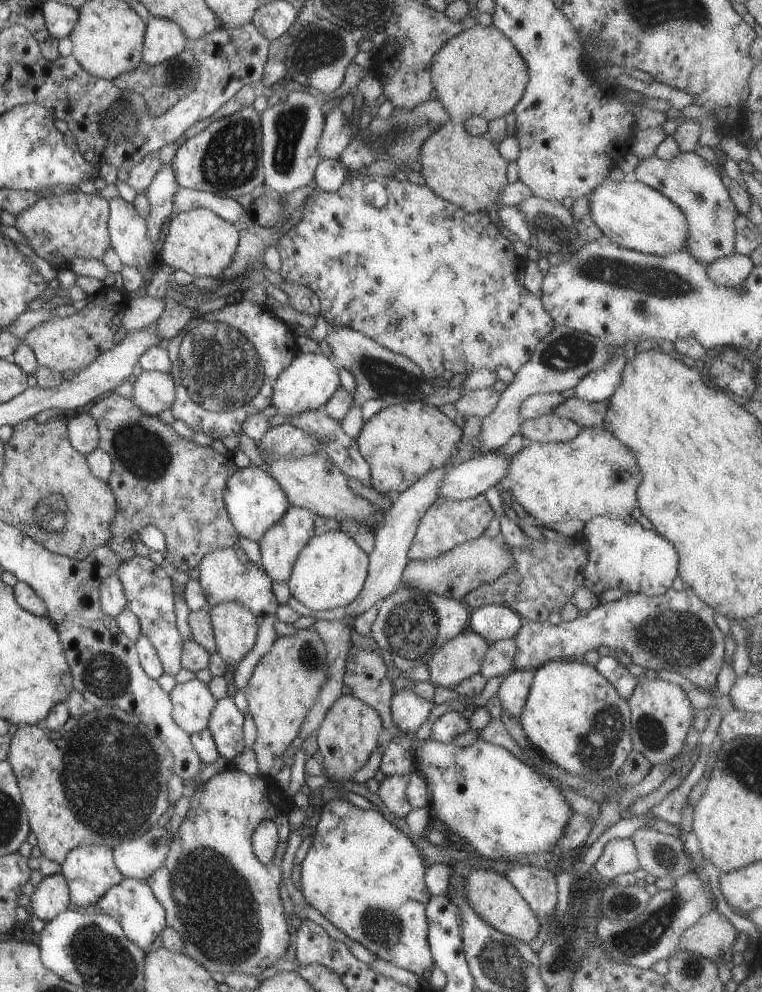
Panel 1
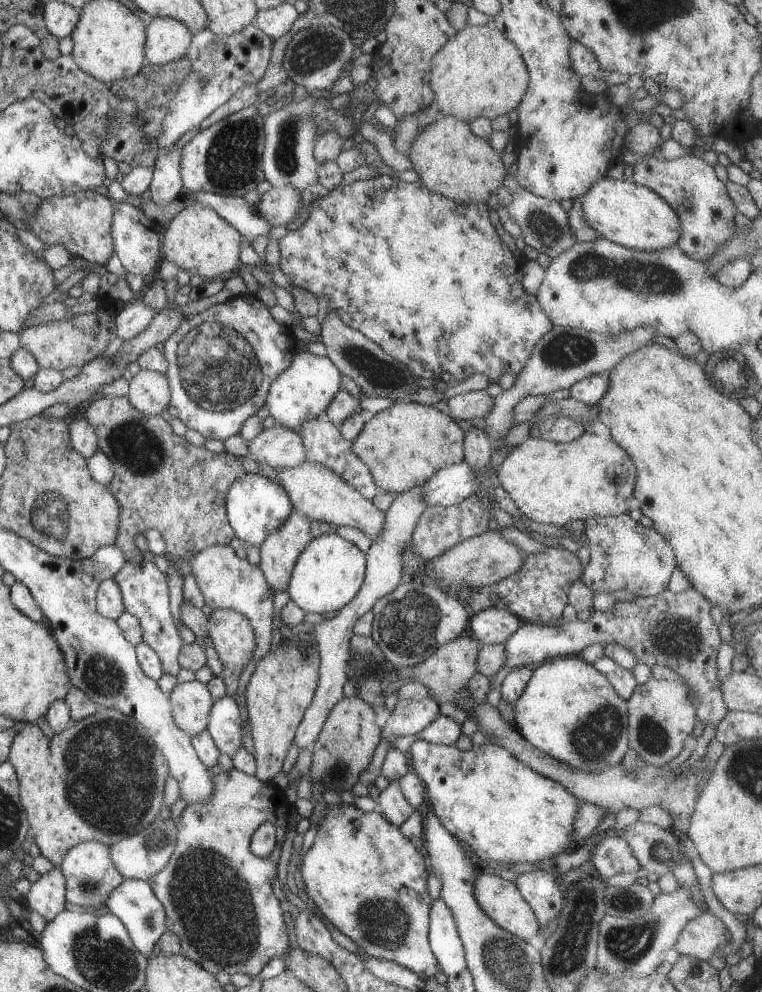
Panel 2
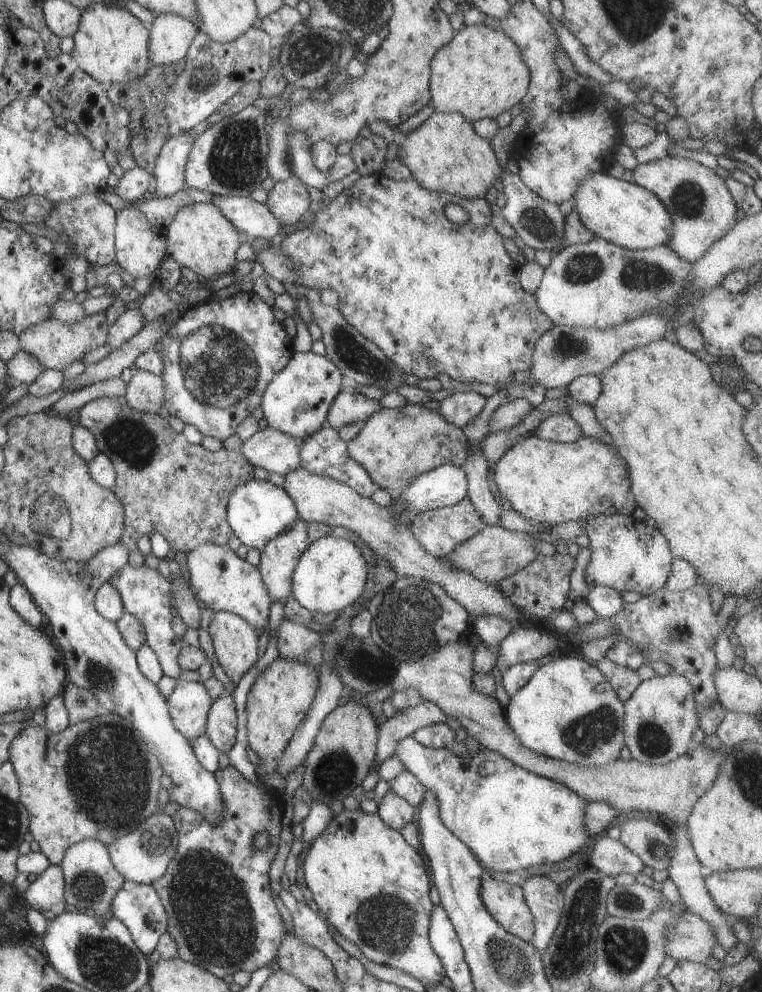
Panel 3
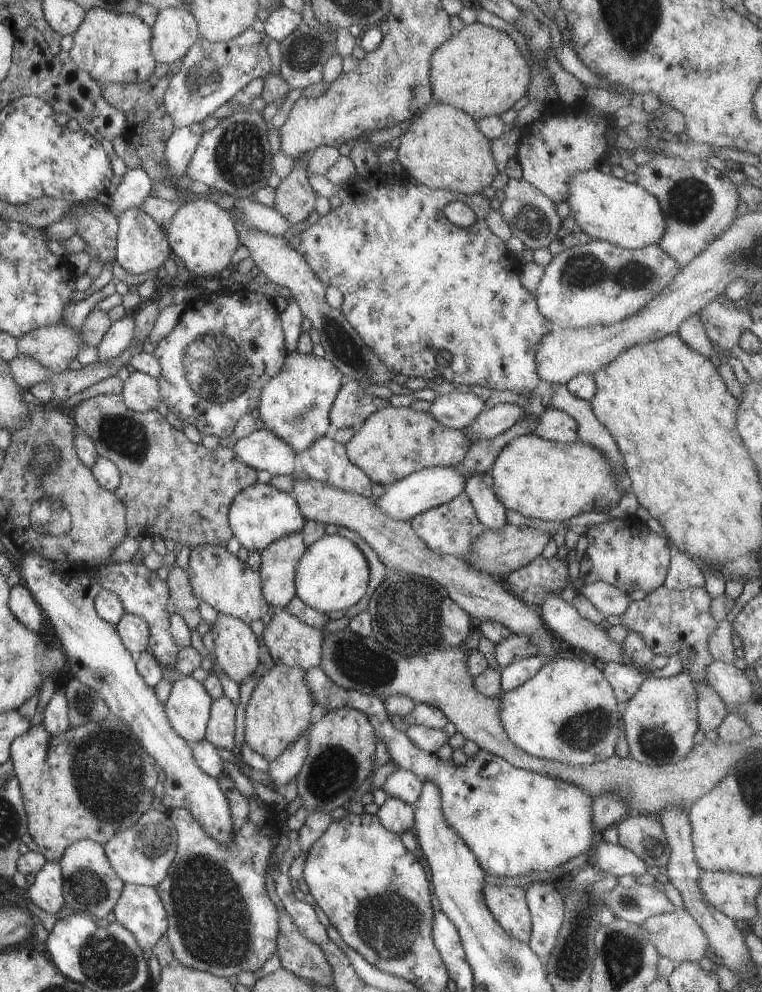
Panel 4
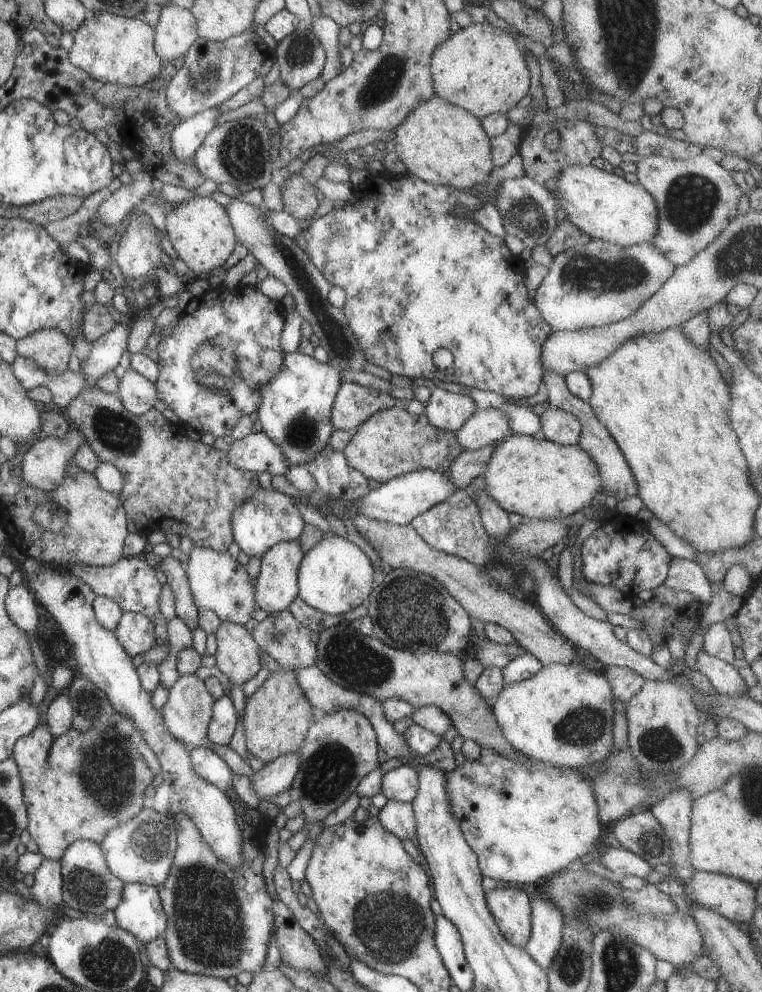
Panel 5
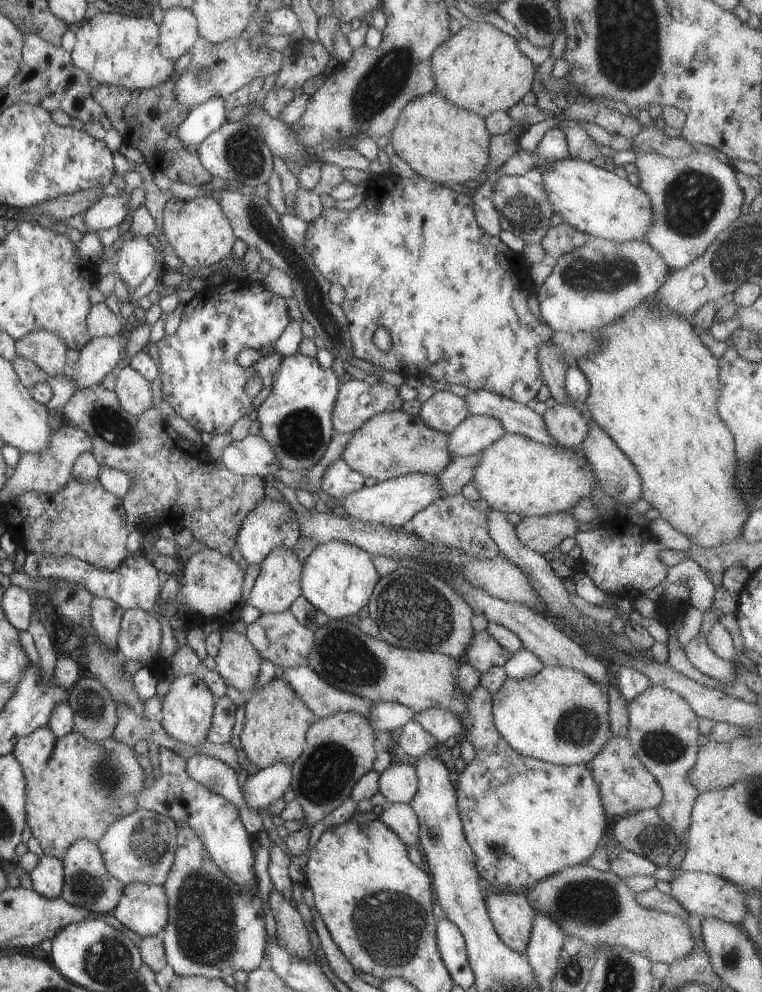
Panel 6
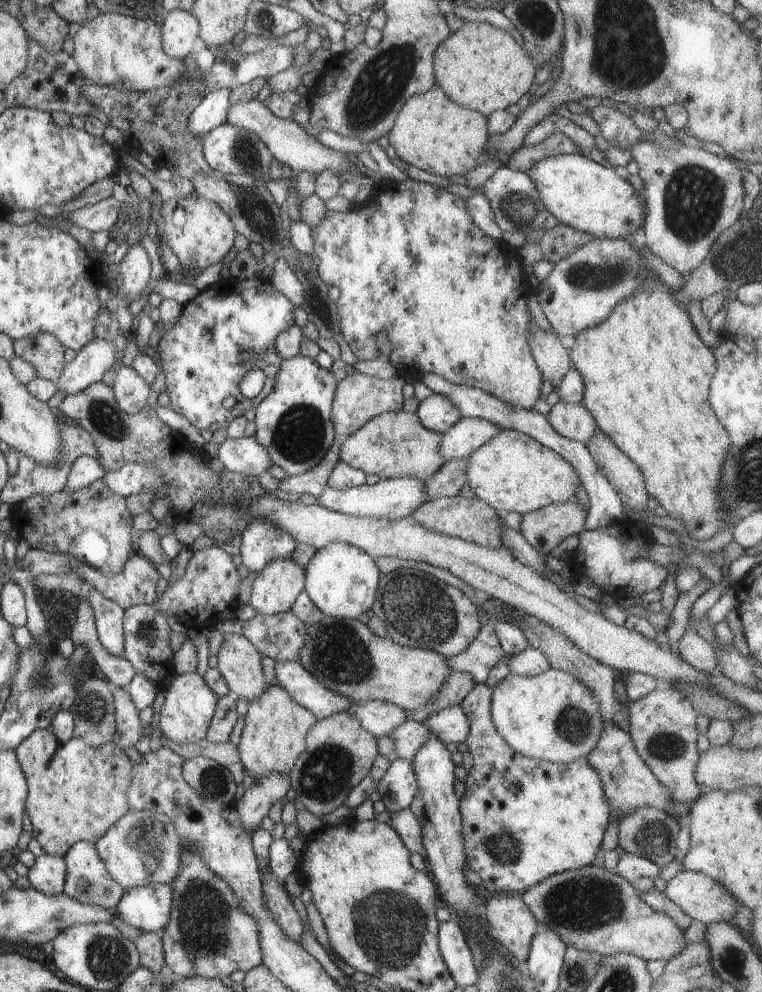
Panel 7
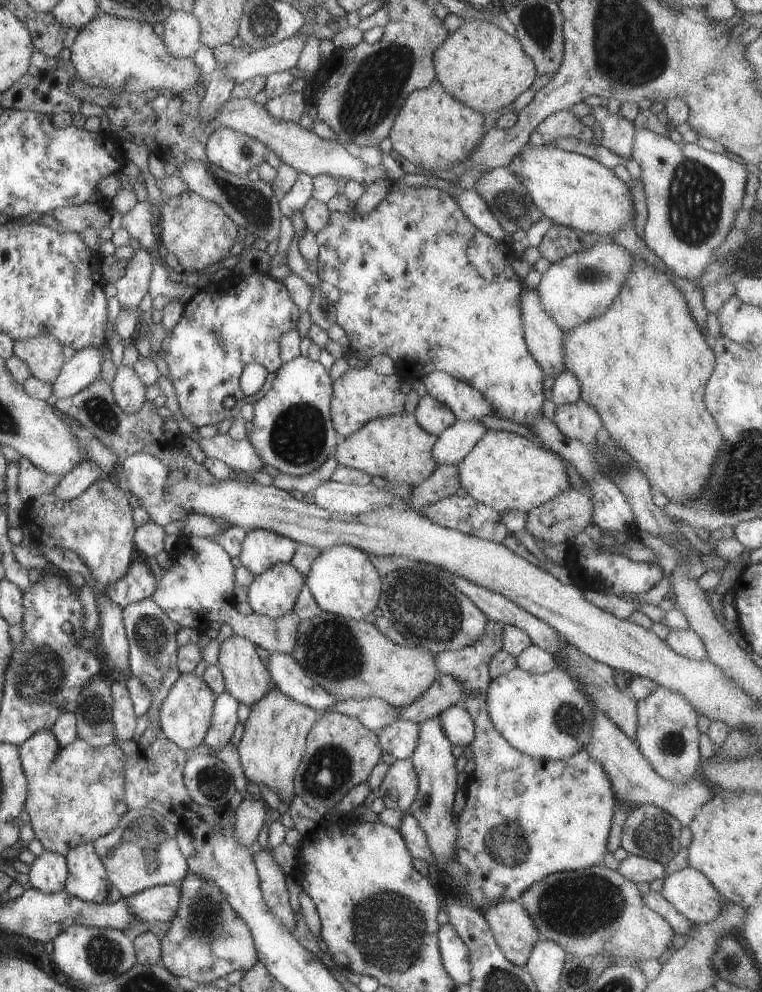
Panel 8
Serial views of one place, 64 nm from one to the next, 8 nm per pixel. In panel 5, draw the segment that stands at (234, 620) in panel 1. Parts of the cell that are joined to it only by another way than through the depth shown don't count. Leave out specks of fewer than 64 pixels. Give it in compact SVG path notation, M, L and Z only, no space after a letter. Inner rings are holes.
M229 620L220 621L214 632L215 664L219 672L227 676L230 684L242 686L260 669L260 650L253 640L252 632L245 626L233 624Z

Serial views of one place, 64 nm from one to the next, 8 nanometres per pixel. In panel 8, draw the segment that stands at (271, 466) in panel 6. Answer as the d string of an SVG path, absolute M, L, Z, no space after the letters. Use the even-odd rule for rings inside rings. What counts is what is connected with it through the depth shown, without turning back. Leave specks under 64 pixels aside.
M215 434L211 438L199 438L196 442L207 458L216 458L225 462L232 470L252 474L263 466L255 448L247 438L235 440L226 434Z

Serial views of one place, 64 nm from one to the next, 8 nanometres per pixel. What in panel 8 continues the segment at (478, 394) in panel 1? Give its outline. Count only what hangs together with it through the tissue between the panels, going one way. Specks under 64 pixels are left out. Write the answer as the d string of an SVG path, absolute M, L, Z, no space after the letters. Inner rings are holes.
M429 395L420 396L415 407L414 416L417 424L425 432L437 436L445 430L454 420L455 416L447 406L439 404Z

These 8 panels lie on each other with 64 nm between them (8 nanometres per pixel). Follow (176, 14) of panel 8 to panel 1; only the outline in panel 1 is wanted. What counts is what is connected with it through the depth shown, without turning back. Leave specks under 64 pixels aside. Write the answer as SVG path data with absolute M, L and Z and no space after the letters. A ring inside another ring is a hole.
M150 17L144 31L142 61L157 65L182 52L189 42L177 23L160 17Z

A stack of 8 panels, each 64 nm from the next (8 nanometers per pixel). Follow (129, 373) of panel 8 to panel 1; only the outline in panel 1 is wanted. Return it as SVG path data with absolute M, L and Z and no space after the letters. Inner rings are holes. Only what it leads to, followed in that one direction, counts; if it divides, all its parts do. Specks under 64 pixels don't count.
M142 371L132 383L132 404L142 414L158 416L171 407L174 400L174 385L168 373Z

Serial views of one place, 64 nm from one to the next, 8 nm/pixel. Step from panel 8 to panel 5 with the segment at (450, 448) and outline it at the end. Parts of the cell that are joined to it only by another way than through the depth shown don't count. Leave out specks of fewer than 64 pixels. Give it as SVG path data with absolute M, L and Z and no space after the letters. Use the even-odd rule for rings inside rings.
M487 408L476 410L455 431L455 442L465 450L477 450L491 442L501 440L509 432L509 418L501 408Z

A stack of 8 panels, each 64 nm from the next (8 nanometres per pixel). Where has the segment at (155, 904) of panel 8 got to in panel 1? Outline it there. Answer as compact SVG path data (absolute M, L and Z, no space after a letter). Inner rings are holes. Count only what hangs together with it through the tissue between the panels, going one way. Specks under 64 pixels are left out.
M123 877L103 894L96 905L104 914L118 922L127 940L135 944L144 955L153 950L153 941L166 928L163 906L153 896L146 880Z

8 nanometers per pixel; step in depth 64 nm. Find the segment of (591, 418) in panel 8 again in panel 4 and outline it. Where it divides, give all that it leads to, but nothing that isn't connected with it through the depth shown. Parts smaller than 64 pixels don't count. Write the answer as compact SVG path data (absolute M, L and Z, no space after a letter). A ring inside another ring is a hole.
M545 408L531 433L548 441L569 444L575 442L577 431L577 423L566 412Z

